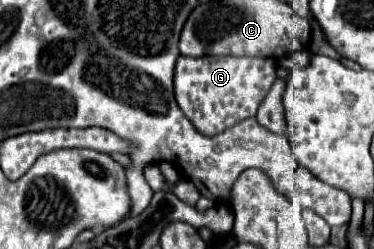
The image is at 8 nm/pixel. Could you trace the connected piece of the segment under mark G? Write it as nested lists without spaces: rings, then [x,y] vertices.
[[[179,57],[175,65],[175,99],[187,119],[201,129],[203,135],[217,135],[231,125],[255,117],[265,93],[277,79],[277,63],[269,57]]]

